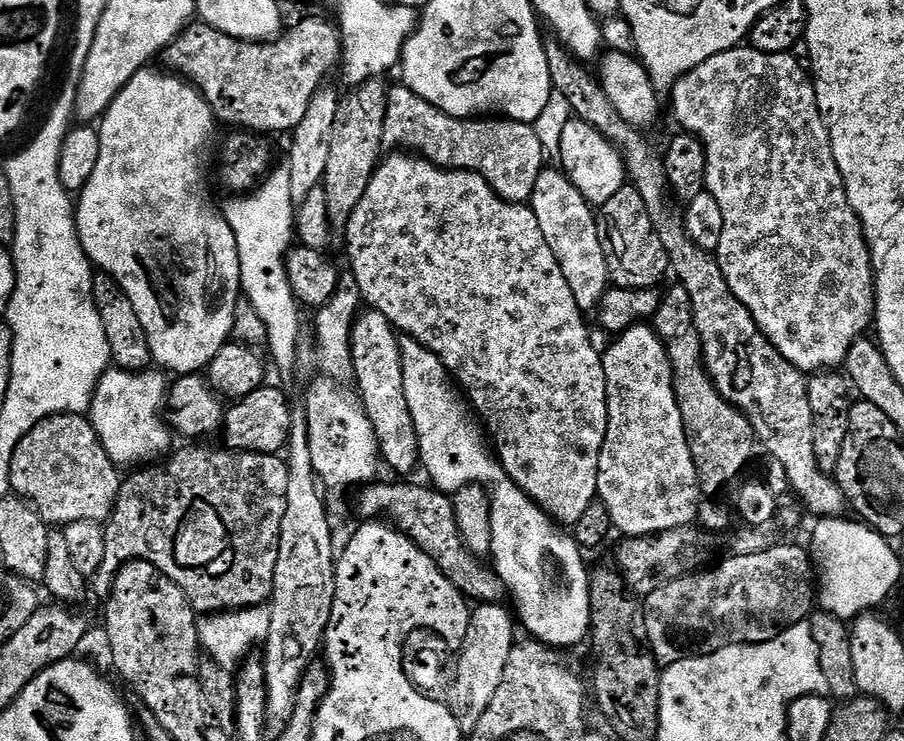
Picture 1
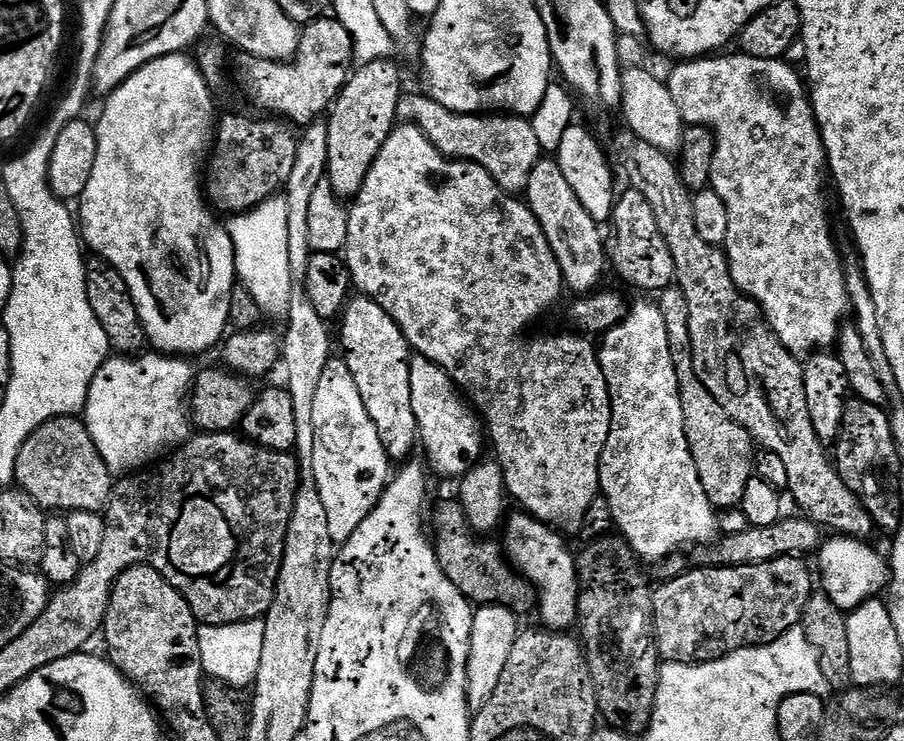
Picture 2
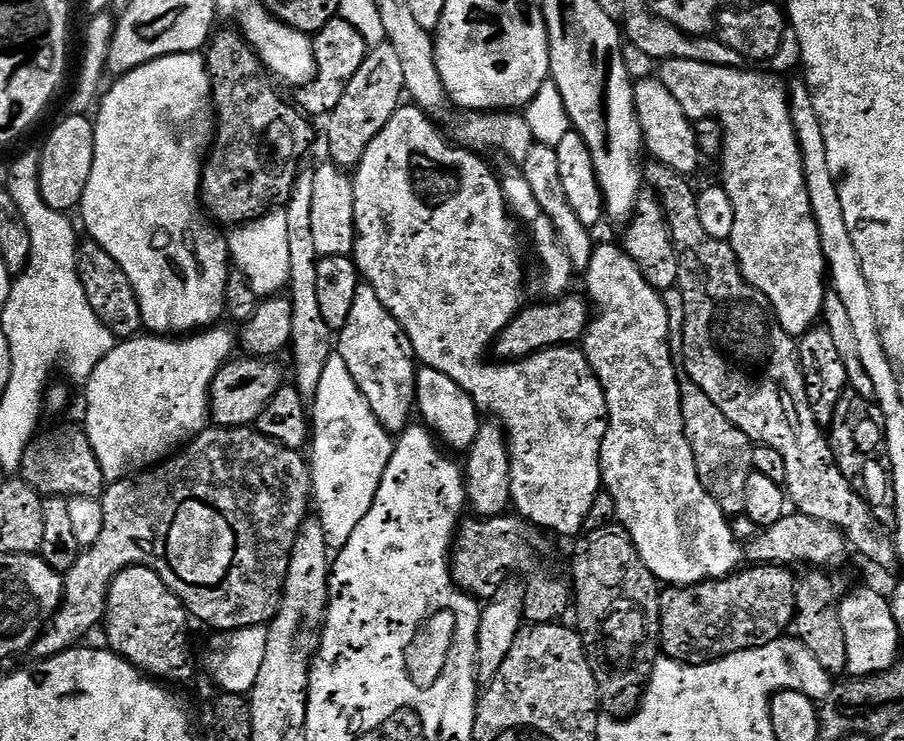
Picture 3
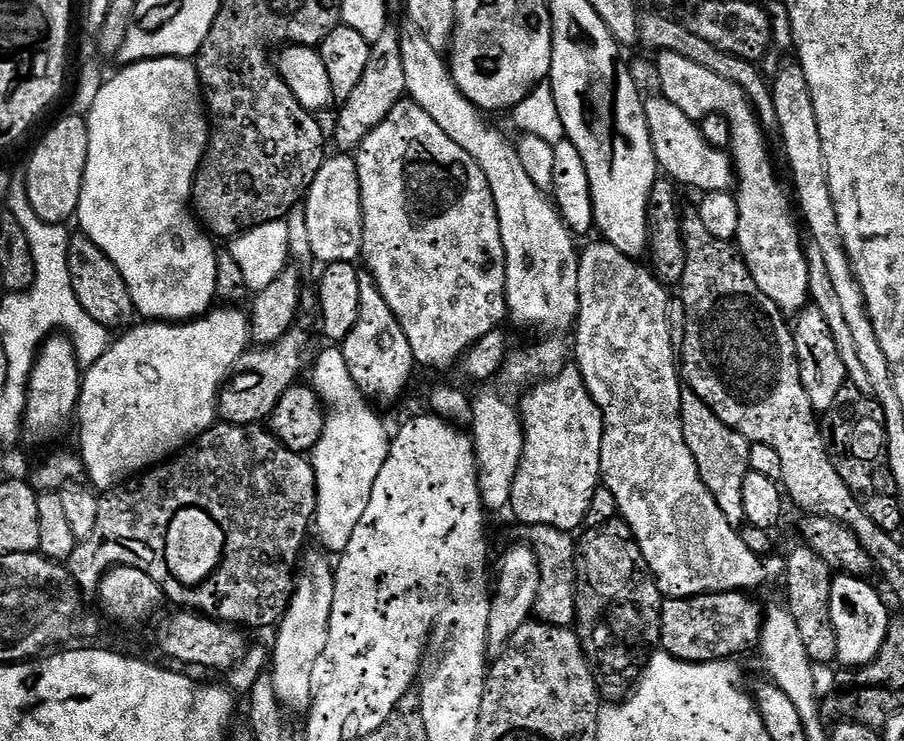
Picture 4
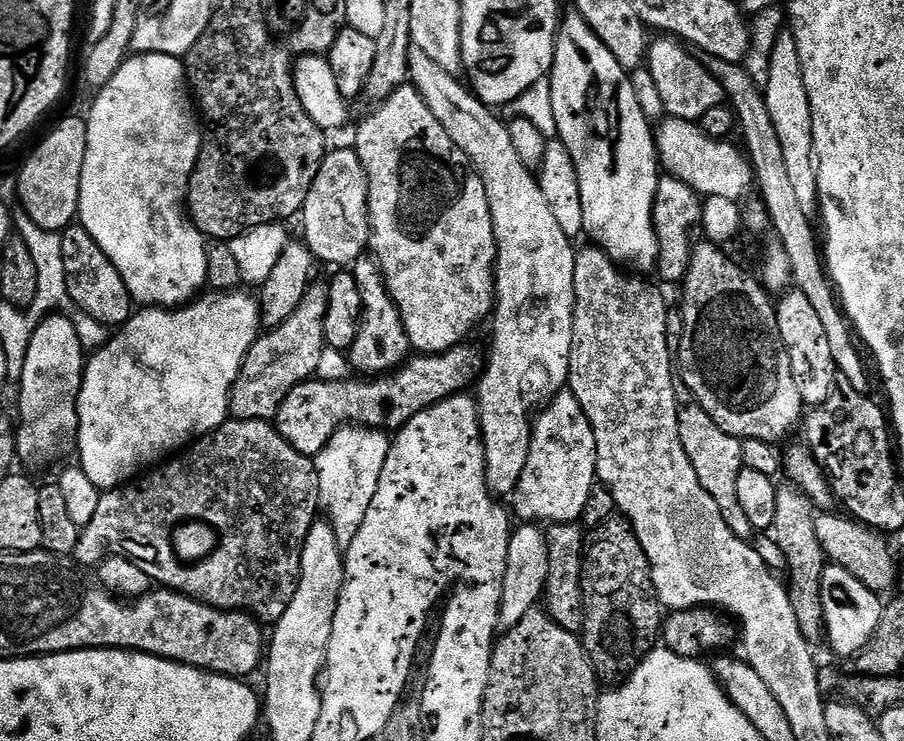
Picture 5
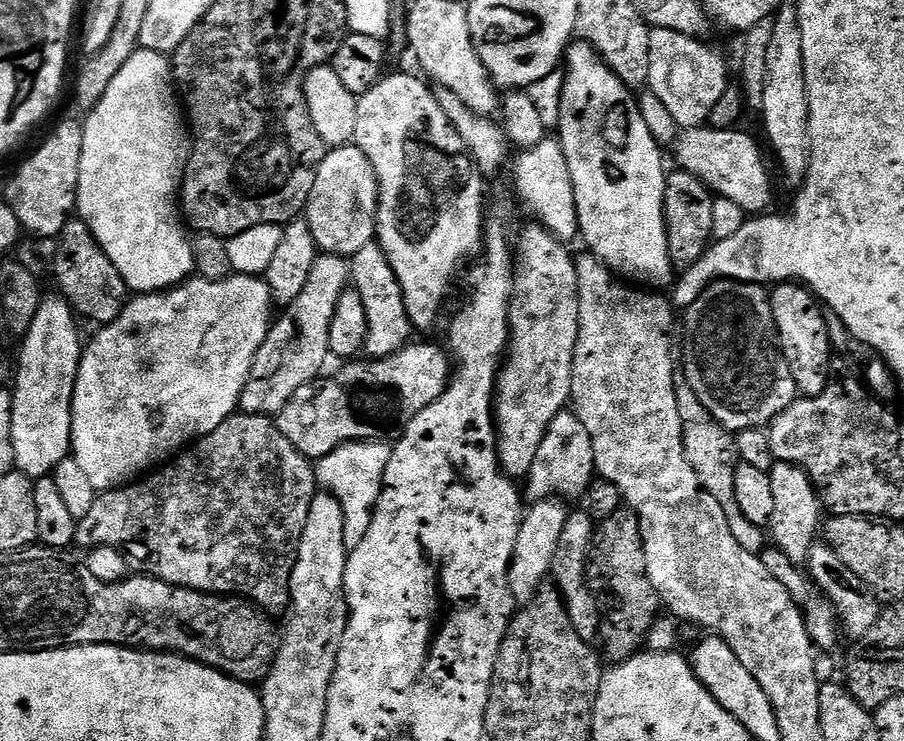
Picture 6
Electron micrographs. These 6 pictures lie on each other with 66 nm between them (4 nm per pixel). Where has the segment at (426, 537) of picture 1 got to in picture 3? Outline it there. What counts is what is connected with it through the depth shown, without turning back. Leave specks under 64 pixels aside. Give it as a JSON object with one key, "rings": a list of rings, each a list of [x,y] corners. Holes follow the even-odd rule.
{"rings":[[[505,514],[484,518],[461,519],[450,553],[452,580],[480,602],[495,600],[500,589],[509,583],[511,572],[520,572],[524,590],[523,619],[530,624],[554,624],[563,621],[570,612],[570,584],[555,576],[539,556],[544,552],[545,533],[529,524],[519,514]]]}

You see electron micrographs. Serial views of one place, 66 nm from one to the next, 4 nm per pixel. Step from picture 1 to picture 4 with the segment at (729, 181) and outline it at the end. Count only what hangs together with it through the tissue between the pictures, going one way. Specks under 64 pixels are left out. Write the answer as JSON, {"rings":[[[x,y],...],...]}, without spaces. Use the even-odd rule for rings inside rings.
{"rings":[[[661,52],[655,57],[654,63],[660,79],[659,91],[667,100],[674,102],[682,114],[698,122],[703,116],[720,112],[730,122],[733,141],[744,140],[744,176],[748,181],[744,184],[744,192],[735,193],[738,234],[734,243],[740,249],[740,257],[744,259],[744,265],[750,270],[758,290],[762,290],[770,302],[777,304],[781,312],[799,312],[810,300],[806,248],[803,243],[800,245],[801,229],[794,215],[793,201],[786,188],[784,193],[776,177],[776,168],[772,165],[772,156],[764,141],[765,129],[747,94],[738,85],[718,78],[714,70],[706,70],[706,66],[698,66],[690,62],[690,58],[682,58],[679,54]]]}

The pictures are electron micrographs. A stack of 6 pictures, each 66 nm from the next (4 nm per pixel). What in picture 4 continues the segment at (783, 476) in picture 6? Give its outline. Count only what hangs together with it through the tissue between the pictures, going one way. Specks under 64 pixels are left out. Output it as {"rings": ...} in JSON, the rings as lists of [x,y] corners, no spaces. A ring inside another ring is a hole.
{"rings":[[[799,546],[788,556],[784,564],[784,588],[788,591],[786,607],[794,618],[794,626],[798,626],[798,634],[802,634],[802,646],[806,646],[806,654],[813,665],[828,666],[836,660],[838,654],[838,634],[834,634],[834,622],[830,618],[830,590],[834,579],[834,570],[818,554],[814,554],[807,546]]]}

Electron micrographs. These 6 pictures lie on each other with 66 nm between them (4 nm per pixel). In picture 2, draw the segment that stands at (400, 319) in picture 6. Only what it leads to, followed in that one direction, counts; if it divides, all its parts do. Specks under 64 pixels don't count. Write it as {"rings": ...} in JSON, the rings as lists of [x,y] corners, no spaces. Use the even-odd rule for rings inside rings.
{"rings":[[[353,295],[344,305],[338,324],[341,324],[338,344],[344,347],[342,358],[350,374],[354,374],[354,386],[358,386],[358,394],[362,394],[366,414],[370,414],[370,422],[374,422],[378,429],[378,438],[382,438],[389,461],[407,461],[412,447],[418,444],[418,429],[410,398],[412,356],[407,338],[394,318],[390,318],[390,314],[386,314],[386,310],[382,310],[382,306],[369,296]]]}

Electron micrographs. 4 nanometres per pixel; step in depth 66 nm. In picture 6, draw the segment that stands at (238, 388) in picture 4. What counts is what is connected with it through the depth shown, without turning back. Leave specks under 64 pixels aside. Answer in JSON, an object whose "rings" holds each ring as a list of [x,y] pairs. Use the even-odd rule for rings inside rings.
{"rings":[[[329,252],[317,255],[314,270],[302,294],[294,298],[275,317],[266,342],[258,350],[252,374],[240,395],[239,411],[246,416],[279,416],[280,412],[294,398],[297,390],[311,384],[322,373],[322,362],[330,355],[330,322],[334,322],[334,306],[338,298],[350,287],[352,265],[345,257]]]}

